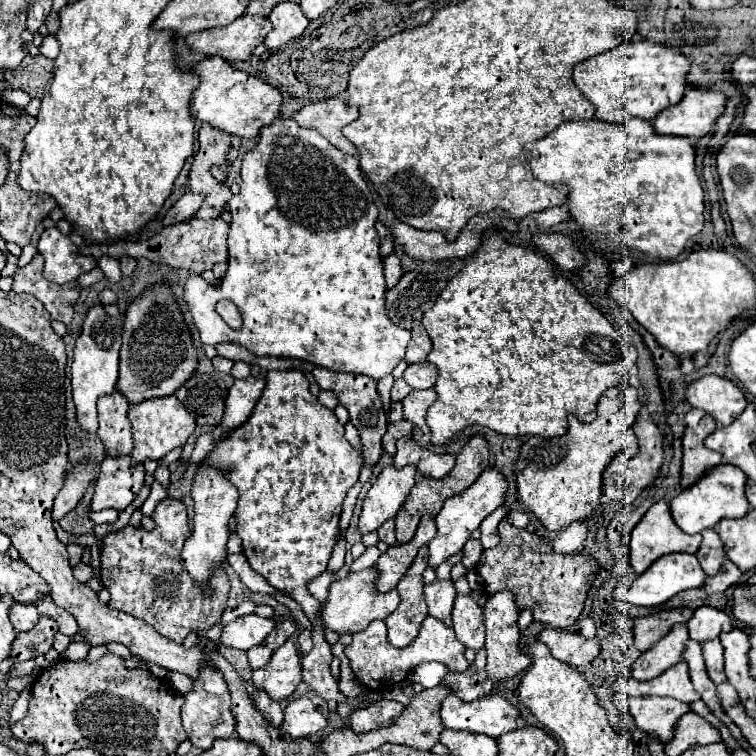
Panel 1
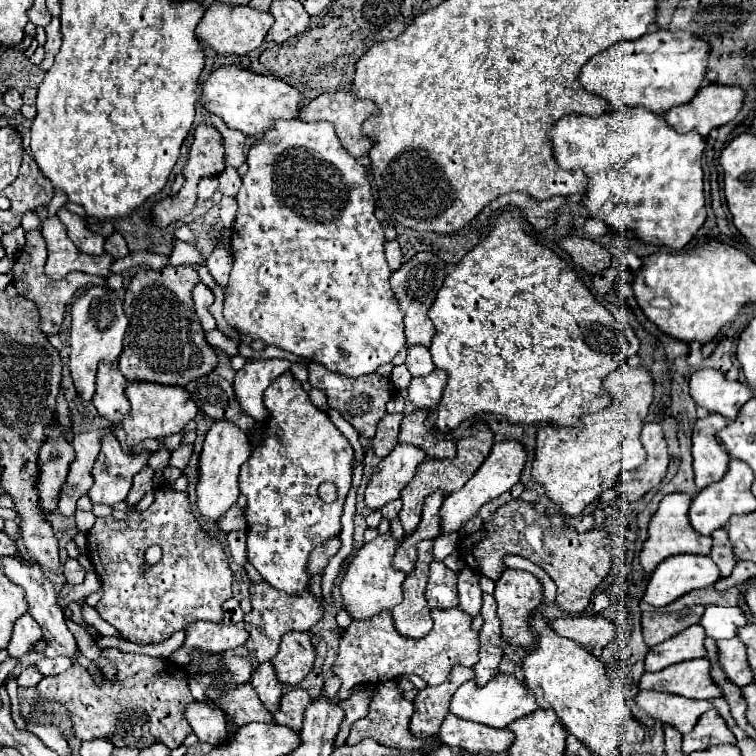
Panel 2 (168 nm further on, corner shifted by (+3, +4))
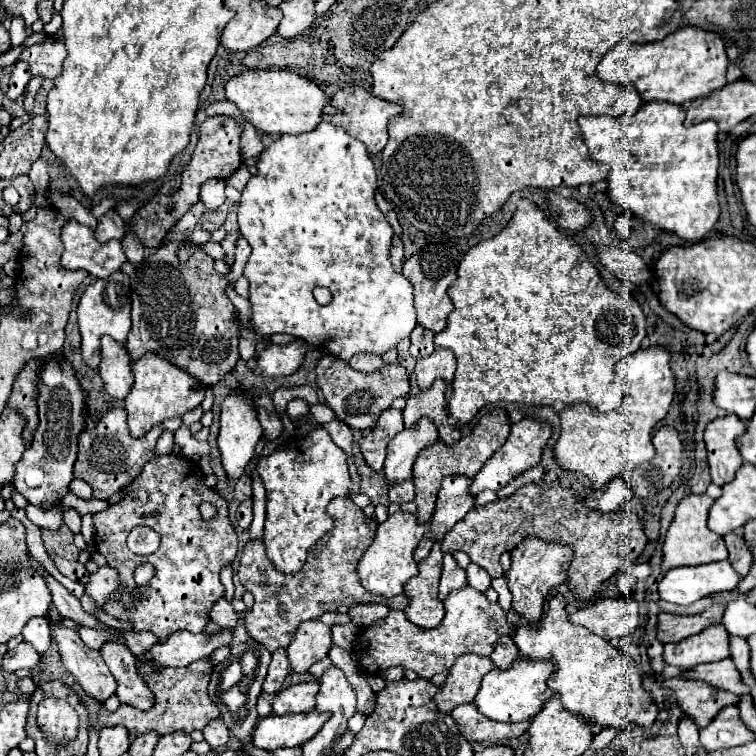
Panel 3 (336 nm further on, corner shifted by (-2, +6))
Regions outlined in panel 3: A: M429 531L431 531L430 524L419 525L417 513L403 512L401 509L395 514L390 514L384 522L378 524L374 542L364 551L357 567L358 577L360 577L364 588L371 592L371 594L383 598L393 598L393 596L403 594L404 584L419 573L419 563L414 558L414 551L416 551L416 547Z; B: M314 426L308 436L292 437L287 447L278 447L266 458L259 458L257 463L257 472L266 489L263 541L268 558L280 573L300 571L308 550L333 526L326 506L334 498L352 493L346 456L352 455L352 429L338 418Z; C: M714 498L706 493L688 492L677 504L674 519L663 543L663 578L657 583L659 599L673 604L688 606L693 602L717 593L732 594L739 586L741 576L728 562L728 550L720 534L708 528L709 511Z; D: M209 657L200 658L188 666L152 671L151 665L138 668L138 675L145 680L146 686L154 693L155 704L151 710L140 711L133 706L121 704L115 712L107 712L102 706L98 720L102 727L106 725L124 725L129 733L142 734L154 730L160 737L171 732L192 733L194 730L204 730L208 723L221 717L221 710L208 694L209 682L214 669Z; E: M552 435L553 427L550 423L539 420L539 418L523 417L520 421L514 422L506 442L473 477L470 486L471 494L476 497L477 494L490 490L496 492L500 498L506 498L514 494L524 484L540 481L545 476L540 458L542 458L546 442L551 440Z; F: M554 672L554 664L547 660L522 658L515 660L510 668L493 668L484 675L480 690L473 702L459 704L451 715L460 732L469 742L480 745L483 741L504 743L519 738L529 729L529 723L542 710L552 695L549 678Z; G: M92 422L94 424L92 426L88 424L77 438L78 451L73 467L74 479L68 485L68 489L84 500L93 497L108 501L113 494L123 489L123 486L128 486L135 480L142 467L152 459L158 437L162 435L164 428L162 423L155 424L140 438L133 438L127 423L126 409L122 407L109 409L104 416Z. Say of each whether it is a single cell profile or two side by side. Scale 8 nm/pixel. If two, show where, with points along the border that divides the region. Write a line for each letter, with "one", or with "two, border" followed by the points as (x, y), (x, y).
A: one
B: two, border (322, 425), (329, 437), (347, 454)
C: two, border (726, 560), (723, 559), (699, 565), (681, 565), (669, 569), (664, 574)
D: one
E: two, border (539, 463), (517, 474), (496, 492)
F: two, border (473, 702), (482, 713), (492, 719), (510, 722), (527, 720), (529, 722)
G: two, border (74, 479), (83, 479), (89, 485), (92, 496)

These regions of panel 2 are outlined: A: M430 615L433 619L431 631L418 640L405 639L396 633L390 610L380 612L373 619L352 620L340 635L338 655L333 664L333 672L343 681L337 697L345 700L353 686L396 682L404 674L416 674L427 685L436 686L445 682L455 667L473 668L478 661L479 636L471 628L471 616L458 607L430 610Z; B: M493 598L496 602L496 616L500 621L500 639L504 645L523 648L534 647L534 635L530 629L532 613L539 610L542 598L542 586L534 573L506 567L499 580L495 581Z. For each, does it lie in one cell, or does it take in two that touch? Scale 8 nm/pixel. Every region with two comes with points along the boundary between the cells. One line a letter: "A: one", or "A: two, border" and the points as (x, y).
A: one
B: one

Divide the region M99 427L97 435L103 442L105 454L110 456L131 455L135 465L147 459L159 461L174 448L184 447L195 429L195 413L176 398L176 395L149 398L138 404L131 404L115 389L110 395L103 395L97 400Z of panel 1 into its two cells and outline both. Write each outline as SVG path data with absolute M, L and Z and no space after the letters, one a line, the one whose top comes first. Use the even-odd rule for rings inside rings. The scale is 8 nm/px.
M115 389L97 400L99 427L97 435L103 442L105 454L131 455L133 449L132 423L128 418L129 402Z
M176 395L160 398L149 398L138 404L129 405L128 418L132 423L133 449L131 460L135 465L144 463L147 459L159 461L174 448L184 447L195 429L195 413L176 398Z

